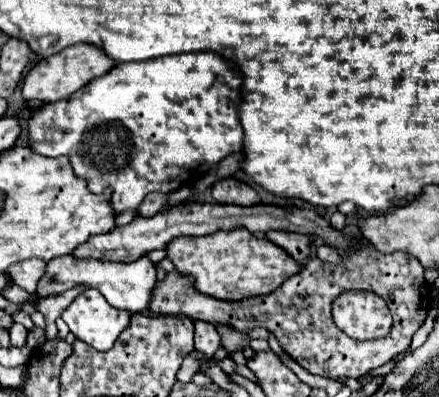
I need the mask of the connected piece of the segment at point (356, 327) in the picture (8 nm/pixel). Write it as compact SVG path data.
M347 291L333 305L335 325L353 339L367 341L385 337L391 331L391 313L387 303L375 293Z

